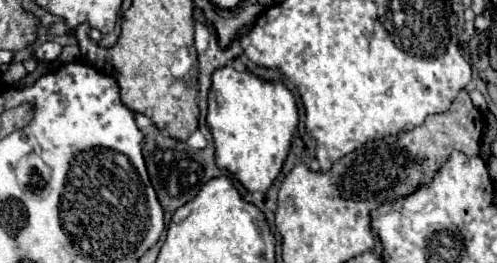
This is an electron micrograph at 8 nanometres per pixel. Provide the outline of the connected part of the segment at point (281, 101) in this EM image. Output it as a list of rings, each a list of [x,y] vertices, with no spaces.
[[[222,67],[212,75],[212,89],[208,95],[208,129],[214,139],[216,165],[230,171],[250,193],[268,191],[278,177],[282,163],[290,151],[290,141],[298,127],[298,107],[292,93],[282,83],[268,83],[252,75],[250,71],[236,71],[234,67]]]

